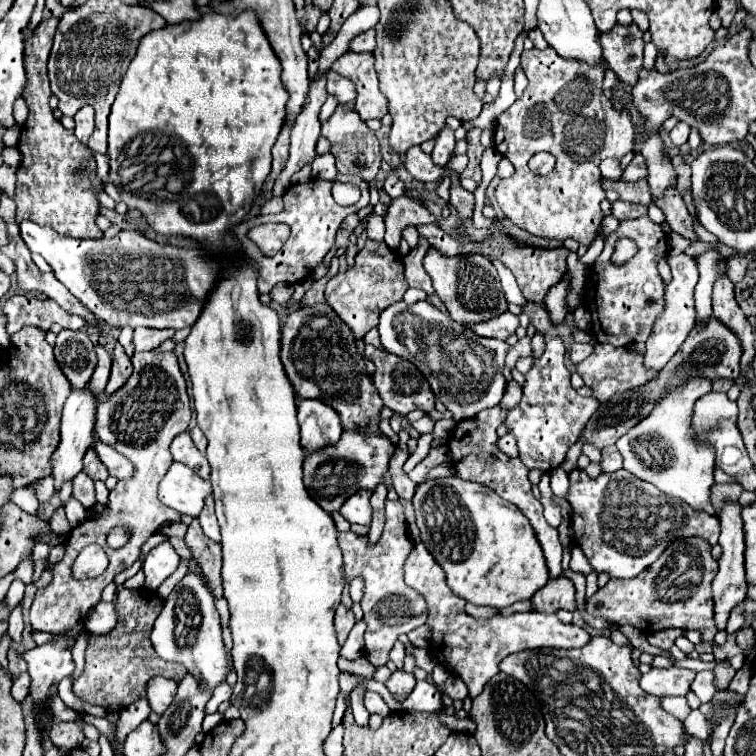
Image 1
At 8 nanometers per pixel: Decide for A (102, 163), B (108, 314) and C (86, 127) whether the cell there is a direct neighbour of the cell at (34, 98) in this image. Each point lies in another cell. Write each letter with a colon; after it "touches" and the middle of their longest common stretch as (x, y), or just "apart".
A: touches (96, 170)
B: touches (59, 231)
C: touches (78, 138)

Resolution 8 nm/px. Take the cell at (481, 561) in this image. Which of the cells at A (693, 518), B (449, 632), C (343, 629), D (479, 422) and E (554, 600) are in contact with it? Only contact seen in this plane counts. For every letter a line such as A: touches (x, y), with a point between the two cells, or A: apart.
A: apart
B: touches (444, 572)
C: apart
D: touches (518, 509)
E: touches (539, 589)

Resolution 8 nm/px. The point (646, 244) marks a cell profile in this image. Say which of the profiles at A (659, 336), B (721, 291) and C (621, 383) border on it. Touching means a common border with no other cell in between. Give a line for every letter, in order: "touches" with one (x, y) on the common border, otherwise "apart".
A: touches (659, 315)
B: apart
C: touches (612, 344)

